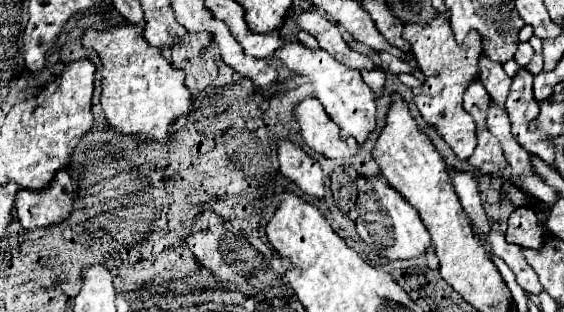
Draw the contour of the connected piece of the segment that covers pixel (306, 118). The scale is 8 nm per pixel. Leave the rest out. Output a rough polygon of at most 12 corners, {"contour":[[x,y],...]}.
{"contour":[[319,100],[295,108],[305,144],[325,158],[357,154]]}

